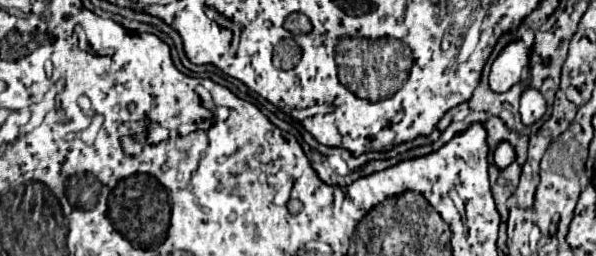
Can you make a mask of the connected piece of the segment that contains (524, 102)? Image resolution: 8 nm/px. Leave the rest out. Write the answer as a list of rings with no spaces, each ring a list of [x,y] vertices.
[[[526,86],[520,98],[520,116],[523,124],[534,124],[536,120],[540,120],[546,112],[546,100],[542,98],[542,94],[532,88]]]

